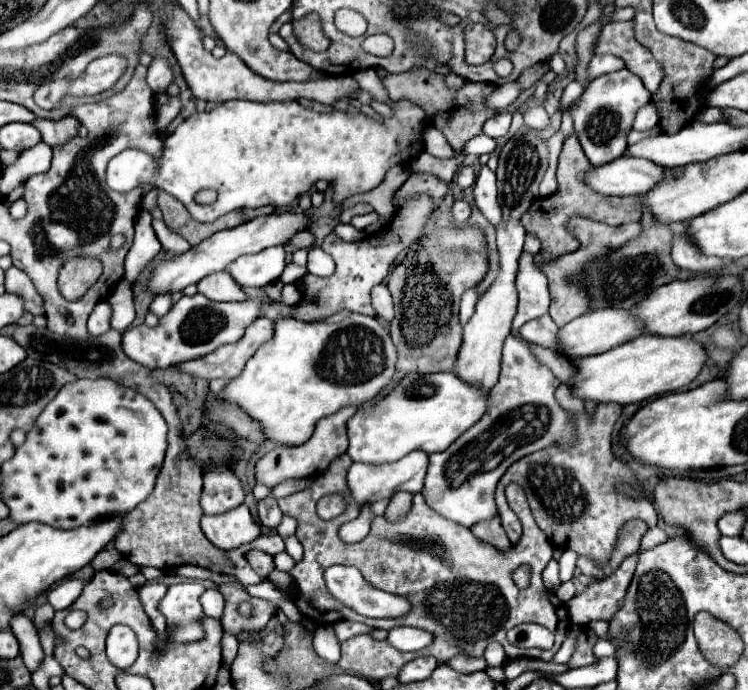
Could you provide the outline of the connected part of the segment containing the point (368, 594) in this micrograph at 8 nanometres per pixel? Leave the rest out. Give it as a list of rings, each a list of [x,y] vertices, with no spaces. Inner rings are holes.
[[[336,565],[324,573],[328,591],[366,617],[402,617],[412,611],[412,603],[406,597],[390,595],[380,589],[372,589],[360,575],[358,569]]]

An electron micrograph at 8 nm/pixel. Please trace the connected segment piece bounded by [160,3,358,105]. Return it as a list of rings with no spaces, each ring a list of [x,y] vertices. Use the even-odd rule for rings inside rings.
[[[166,3],[160,13],[164,15],[164,27],[166,27],[166,35],[168,35],[168,43],[178,59],[180,71],[184,81],[188,83],[192,95],[196,99],[204,99],[204,101],[212,101],[212,103],[224,103],[230,99],[246,99],[246,101],[294,101],[298,97],[308,97],[326,105],[332,105],[336,99],[340,97],[348,97],[354,89],[358,89],[358,83],[354,81],[354,77],[346,75],[346,77],[324,77],[320,81],[306,81],[306,83],[296,83],[296,81],[268,81],[264,77],[260,77],[258,73],[254,73],[252,69],[248,69],[248,65],[236,57],[234,53],[226,53],[226,57],[216,59],[210,51],[204,49],[202,45],[202,31],[196,27],[196,23],[186,15],[184,9],[178,9],[170,3]]]

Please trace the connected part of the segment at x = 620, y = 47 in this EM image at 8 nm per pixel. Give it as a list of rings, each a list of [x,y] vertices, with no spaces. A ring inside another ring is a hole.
[[[608,23],[596,45],[596,53],[610,53],[626,61],[626,67],[638,75],[644,87],[654,93],[664,77],[660,63],[632,37],[632,23]]]

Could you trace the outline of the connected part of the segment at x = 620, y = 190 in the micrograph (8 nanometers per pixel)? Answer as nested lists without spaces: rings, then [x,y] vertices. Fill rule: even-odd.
[[[622,155],[584,171],[582,181],[602,195],[642,195],[664,177],[664,171],[664,167],[652,165],[652,161]]]

